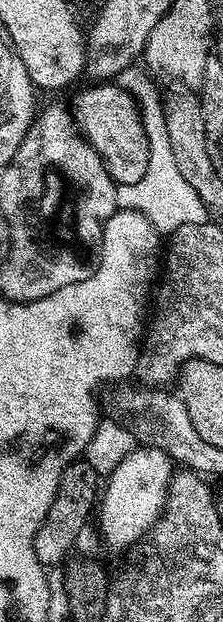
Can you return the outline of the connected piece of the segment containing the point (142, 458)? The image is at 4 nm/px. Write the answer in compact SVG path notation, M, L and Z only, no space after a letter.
M136 446L129 457L106 476L105 486L98 496L97 519L99 515L99 531L104 541L111 547L126 548L139 534L150 530L152 523L163 514L172 478L171 456L157 447Z

